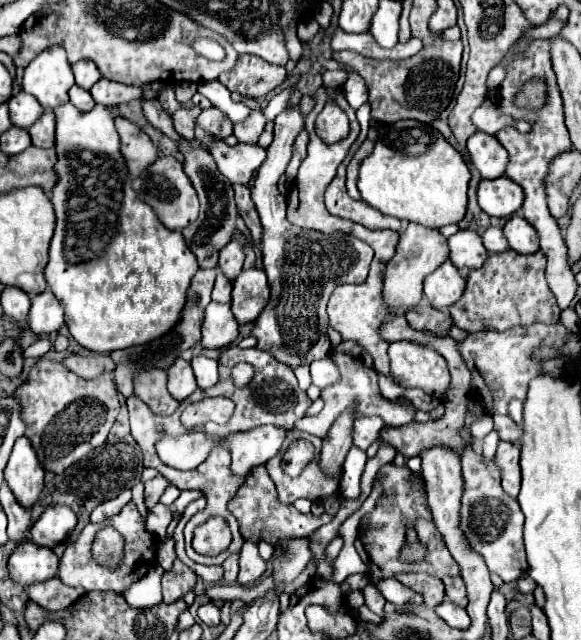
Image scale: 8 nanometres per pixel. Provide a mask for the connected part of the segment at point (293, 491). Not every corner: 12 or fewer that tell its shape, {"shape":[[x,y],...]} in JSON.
{"shape":[[312,438],[316,458],[298,478],[286,476],[278,452],[266,462],[280,500],[286,504],[336,496],[340,474],[320,468],[322,438]]}

